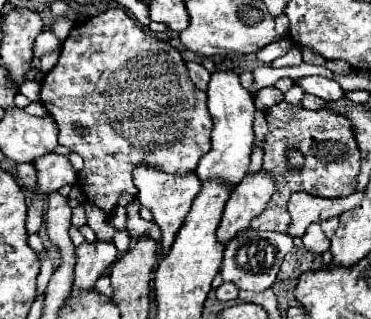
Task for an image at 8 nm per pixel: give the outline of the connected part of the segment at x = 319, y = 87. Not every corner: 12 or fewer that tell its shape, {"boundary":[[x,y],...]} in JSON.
{"boundary":[[303,76],[295,84],[305,94],[323,100],[345,96],[335,80]]}

